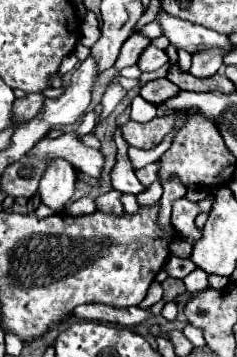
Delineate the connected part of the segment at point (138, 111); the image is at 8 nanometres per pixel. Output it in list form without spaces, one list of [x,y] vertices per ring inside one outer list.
[[[135,97],[131,103],[131,119],[137,123],[147,123],[155,119],[155,107],[147,103],[143,97]]]

